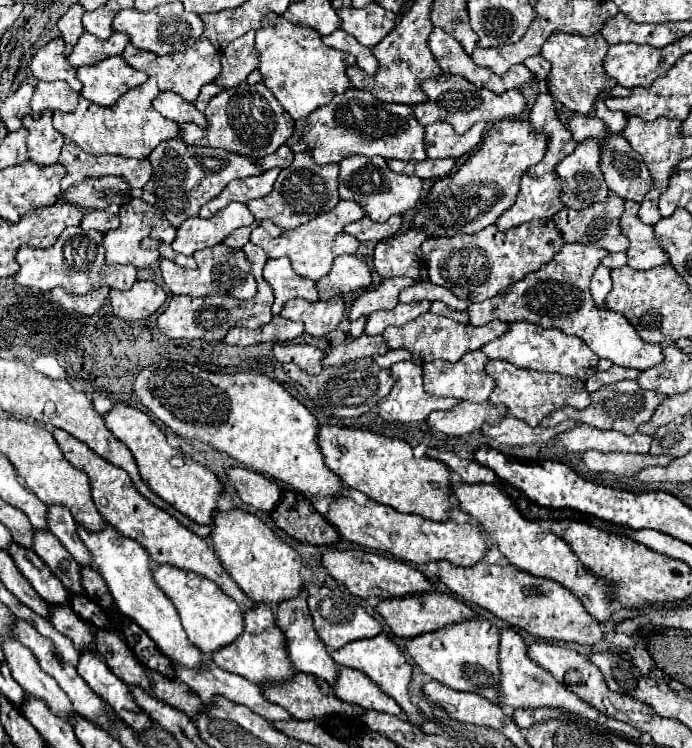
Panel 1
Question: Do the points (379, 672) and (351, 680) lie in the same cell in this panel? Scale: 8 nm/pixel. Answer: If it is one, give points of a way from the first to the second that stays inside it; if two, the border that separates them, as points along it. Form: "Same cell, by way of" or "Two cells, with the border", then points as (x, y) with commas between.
Two cells, with the border (338, 666), (356, 669), (370, 677), (371, 681), (381, 688), (381, 691), (387, 693), (389, 697), (392, 697), (399, 704), (399, 707)

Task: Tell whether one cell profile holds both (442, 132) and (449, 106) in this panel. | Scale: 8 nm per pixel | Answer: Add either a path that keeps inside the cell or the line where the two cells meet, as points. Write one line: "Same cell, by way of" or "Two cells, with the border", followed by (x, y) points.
Two cells, with the border (424, 128), (437, 121), (444, 121), (445, 123), (450, 123), (457, 133), (463, 134), (479, 121), (484, 121), (489, 125)

